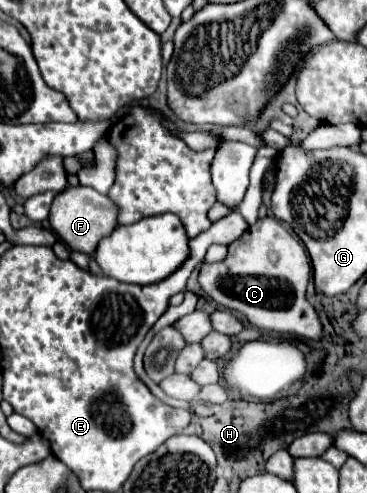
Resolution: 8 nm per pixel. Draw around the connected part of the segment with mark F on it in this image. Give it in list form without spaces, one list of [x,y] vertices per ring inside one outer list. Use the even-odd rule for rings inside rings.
[[[68,187],[62,193],[54,197],[54,203],[50,207],[50,227],[52,231],[72,249],[80,253],[94,255],[96,245],[102,237],[106,237],[118,223],[116,223],[116,207],[106,197],[94,191],[92,187]]]

